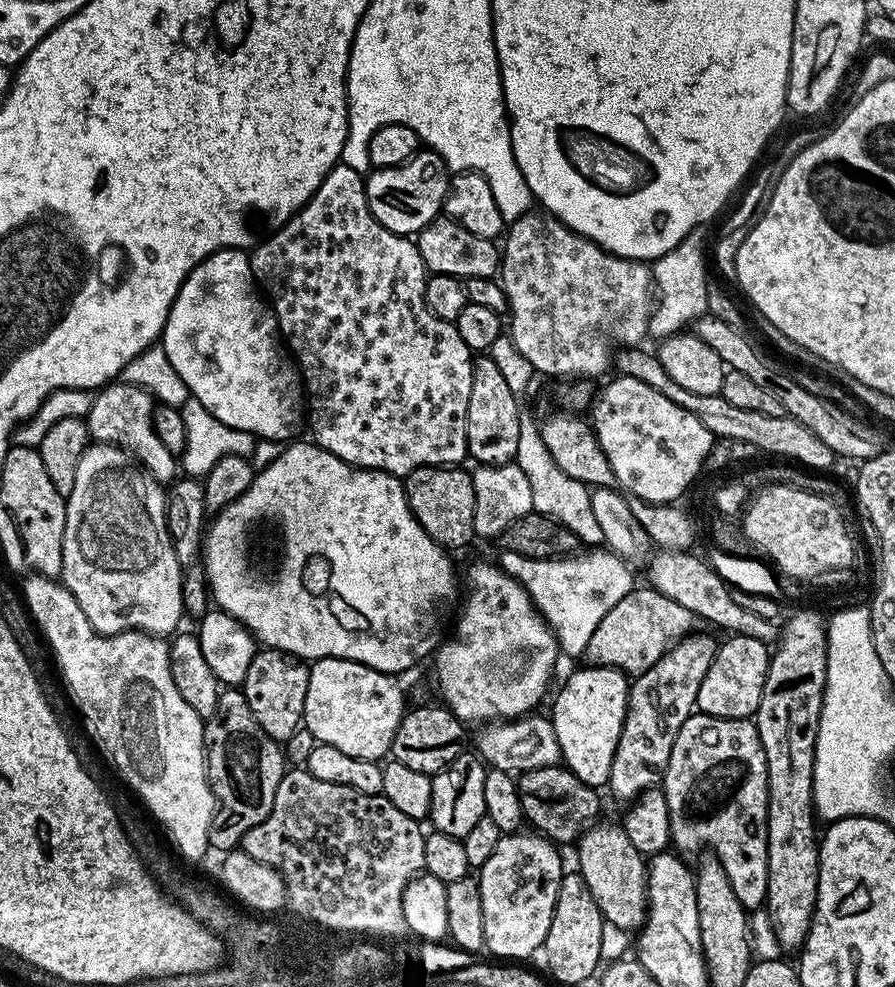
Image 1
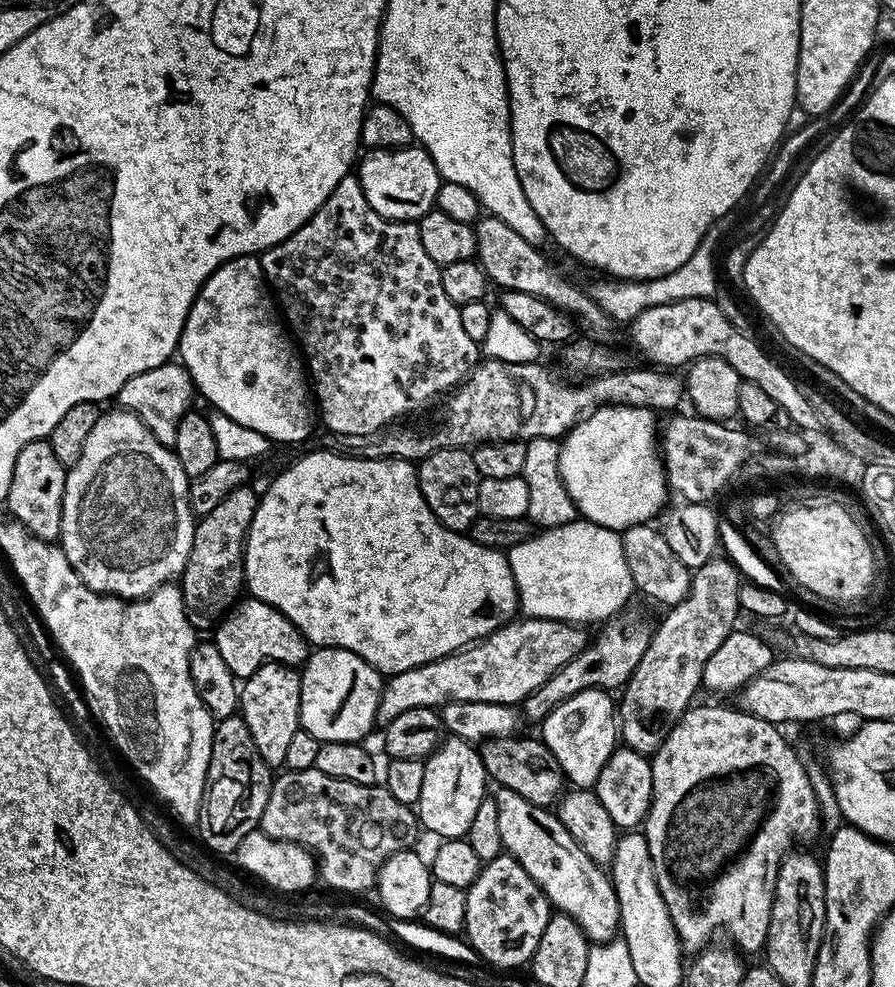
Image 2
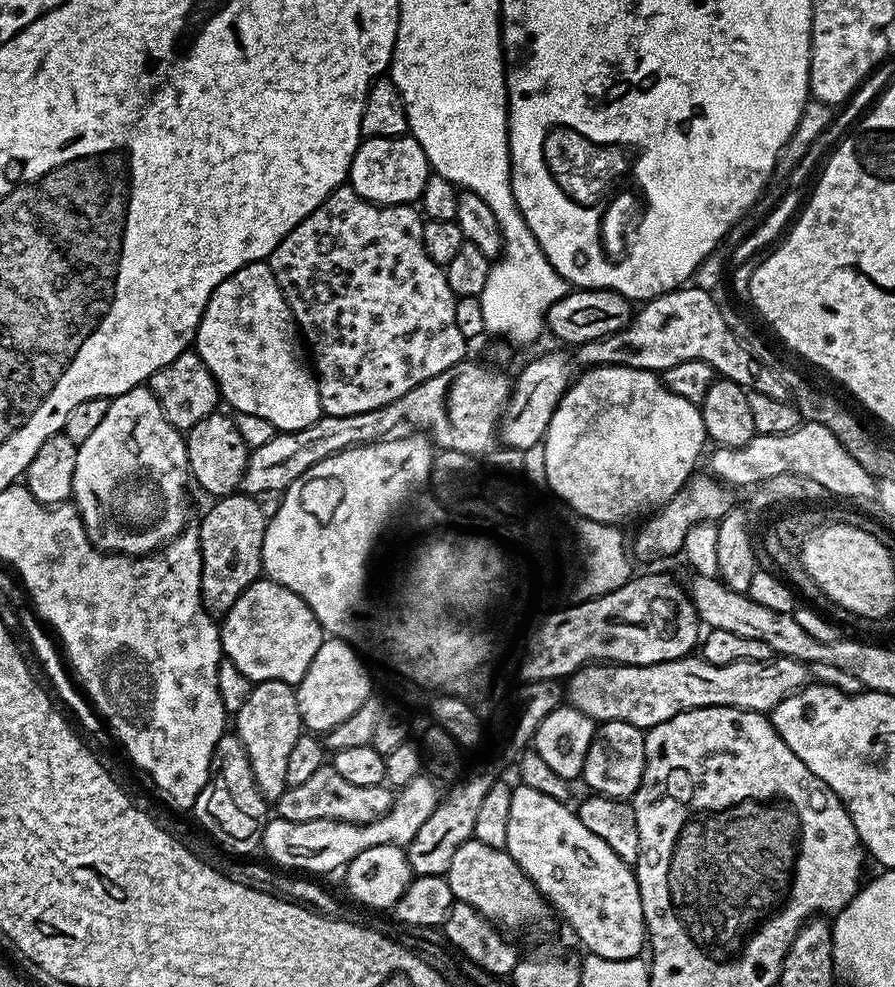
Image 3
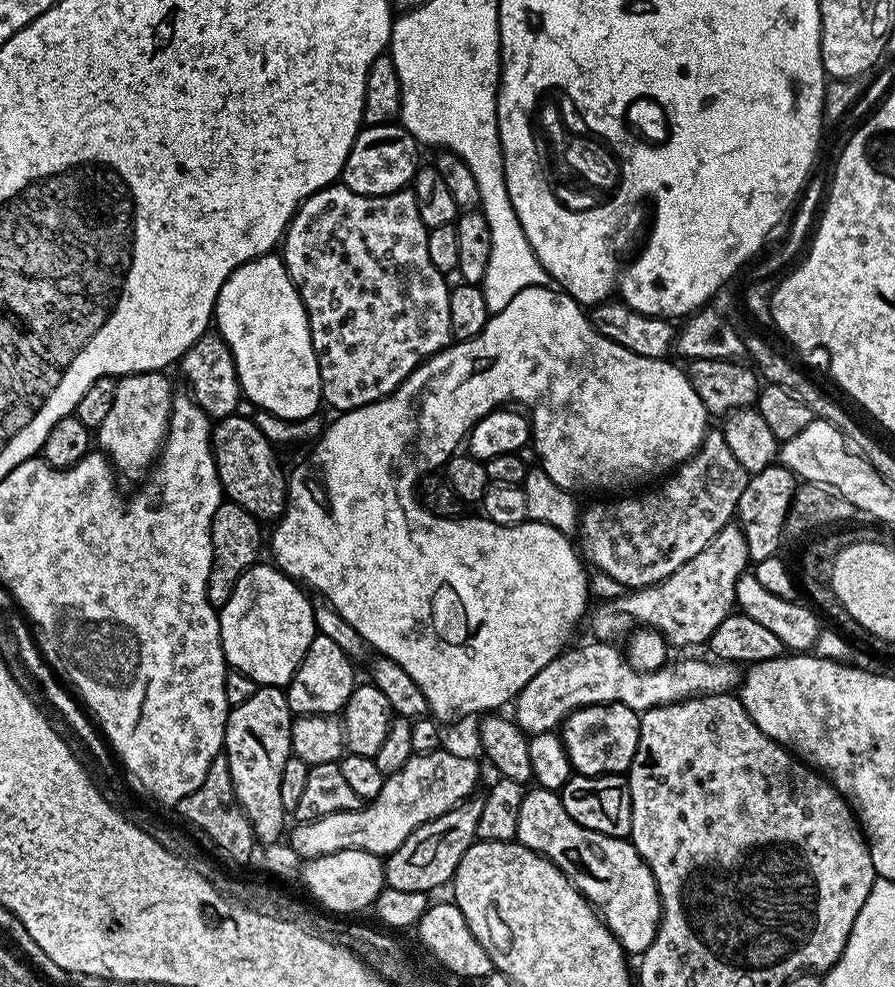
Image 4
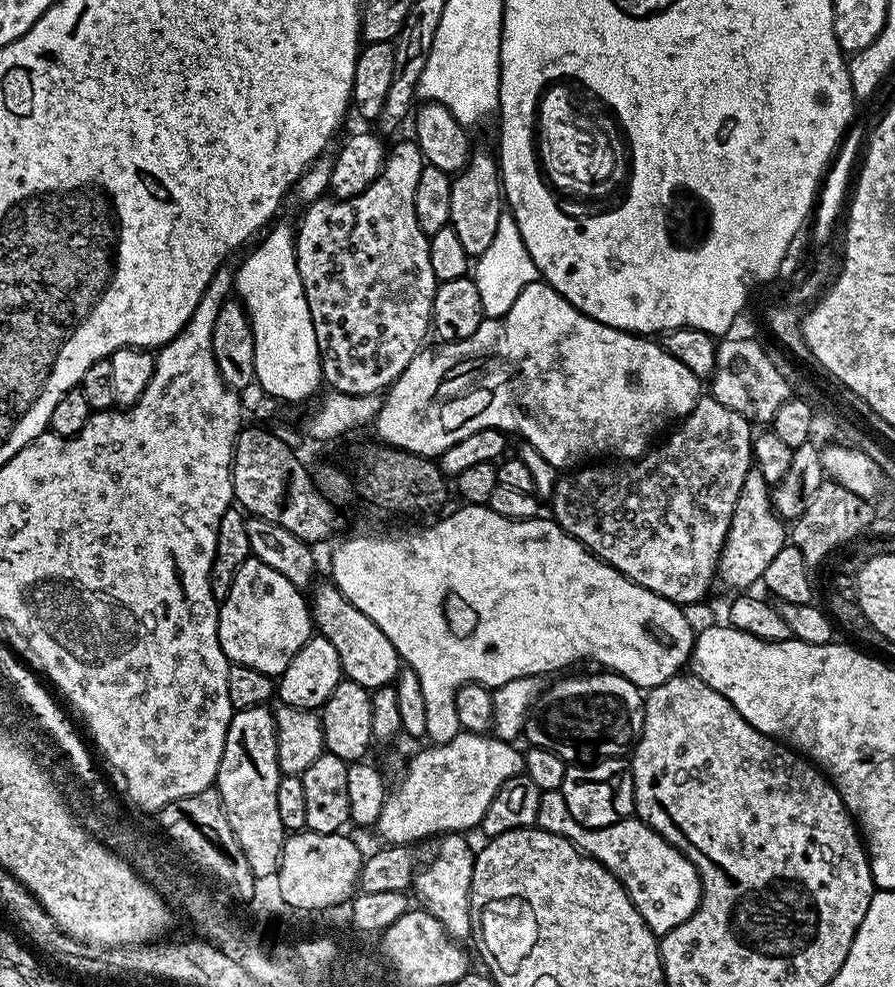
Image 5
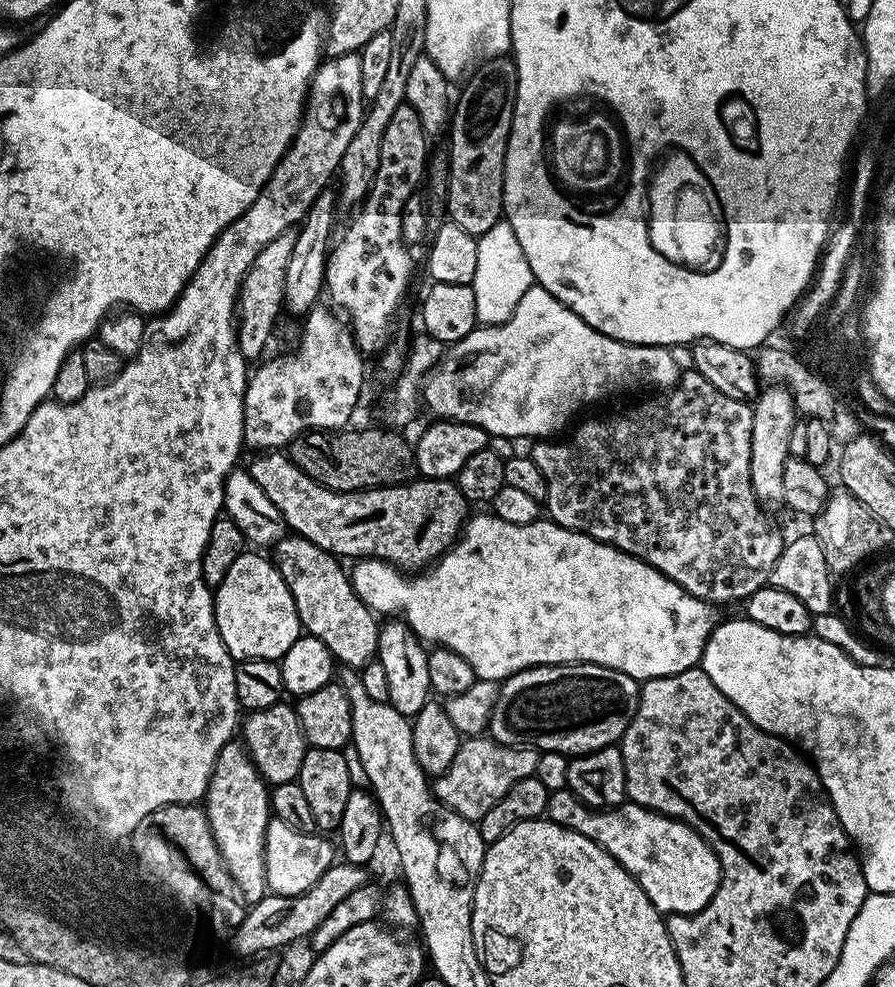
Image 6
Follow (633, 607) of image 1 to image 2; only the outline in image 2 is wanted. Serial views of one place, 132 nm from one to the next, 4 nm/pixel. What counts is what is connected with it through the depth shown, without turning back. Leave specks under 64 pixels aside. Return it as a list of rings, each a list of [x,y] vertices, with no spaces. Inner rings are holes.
[[[628,610],[607,621],[601,628],[604,629],[597,638],[595,636],[577,656],[570,658],[570,662],[566,662],[566,666],[562,666],[558,674],[554,674],[541,688],[534,690],[534,694],[524,699],[522,716],[525,721],[528,719],[543,722],[559,704],[566,702],[566,698],[574,698],[574,694],[587,688],[623,689],[634,674],[642,654],[646,654],[646,646],[650,646],[653,625],[651,623],[648,625],[642,617],[635,616]]]

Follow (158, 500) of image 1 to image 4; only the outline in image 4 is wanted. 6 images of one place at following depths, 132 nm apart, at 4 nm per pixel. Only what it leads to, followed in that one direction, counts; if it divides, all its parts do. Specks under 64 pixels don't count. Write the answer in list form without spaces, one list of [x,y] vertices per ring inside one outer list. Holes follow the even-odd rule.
[[[163,371],[135,372],[121,376],[116,381],[114,406],[98,429],[98,448],[112,461],[113,469],[123,479],[125,476],[128,480],[136,480],[135,482],[143,481],[164,446],[174,395],[172,384],[164,375]]]

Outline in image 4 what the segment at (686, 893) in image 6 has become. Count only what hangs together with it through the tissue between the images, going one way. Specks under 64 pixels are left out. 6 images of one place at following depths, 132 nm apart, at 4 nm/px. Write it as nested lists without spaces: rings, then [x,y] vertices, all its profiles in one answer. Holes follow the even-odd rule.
[[[532,786],[522,798],[516,840],[554,862],[570,878],[588,903],[615,934],[625,953],[642,954],[654,942],[660,925],[660,895],[654,874],[638,854],[631,839],[607,836],[576,824],[562,806],[559,795],[548,788]]]

